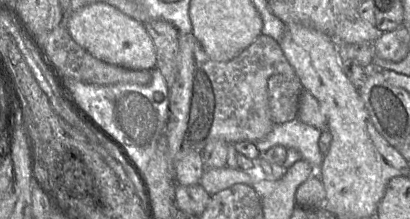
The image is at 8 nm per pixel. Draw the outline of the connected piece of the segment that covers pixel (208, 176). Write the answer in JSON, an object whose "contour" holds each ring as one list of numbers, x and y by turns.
{"contour":[[256,161,254,170,233,169,228,166,217,169,206,169,200,179,200,185,210,194,214,195,235,184,252,185,255,181,267,179,267,175]]}

